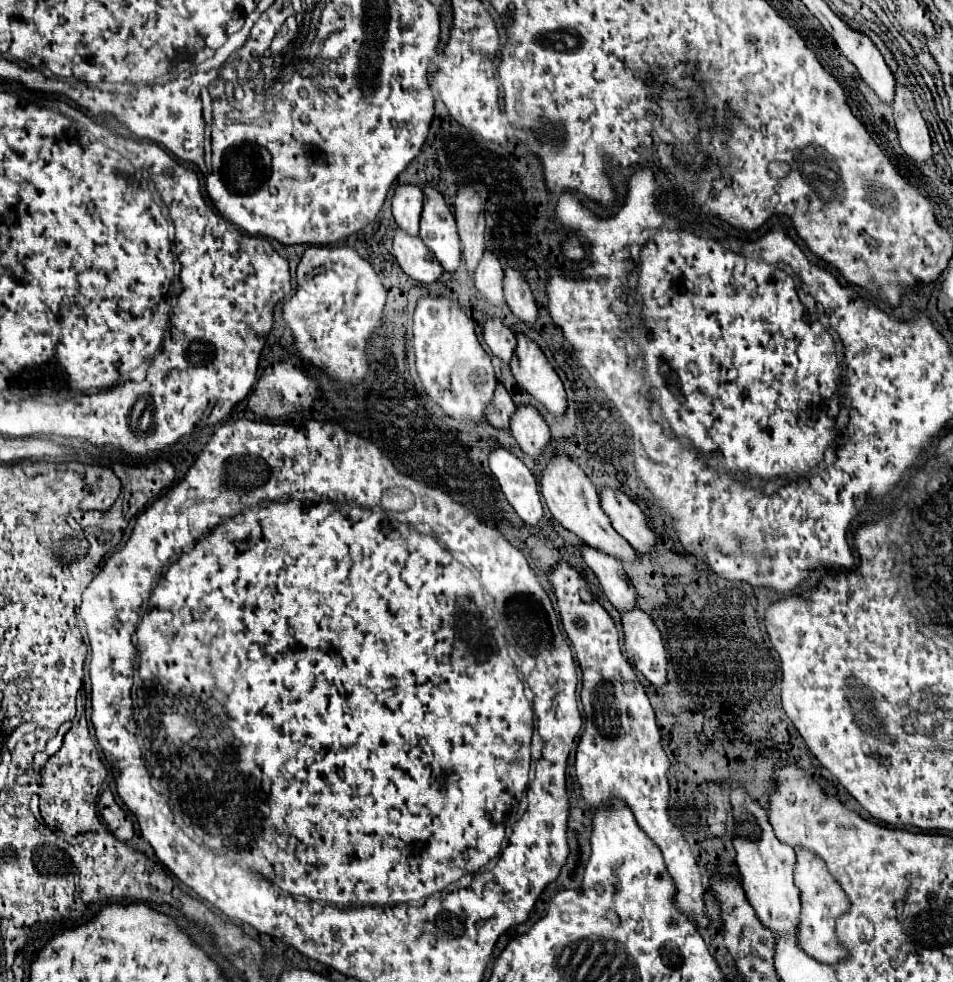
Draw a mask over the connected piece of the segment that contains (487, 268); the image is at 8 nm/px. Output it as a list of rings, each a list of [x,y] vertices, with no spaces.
[[[486,249],[484,259],[480,259],[476,271],[474,271],[474,283],[476,289],[494,305],[502,305],[504,303],[504,295],[502,295],[502,265],[496,259],[496,255],[492,255],[492,251]]]

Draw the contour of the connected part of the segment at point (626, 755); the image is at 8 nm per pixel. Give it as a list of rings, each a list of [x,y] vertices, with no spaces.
[[[566,561],[556,563],[548,571],[548,583],[556,595],[562,625],[576,651],[578,665],[582,669],[580,699],[586,713],[586,727],[582,731],[576,749],[576,777],[582,789],[582,797],[594,813],[594,807],[608,805],[610,799],[624,799],[634,811],[638,825],[648,831],[654,843],[660,847],[666,867],[674,877],[678,895],[676,903],[696,925],[706,927],[704,915],[704,887],[696,859],[680,835],[678,827],[668,817],[668,757],[660,745],[660,733],[656,727],[654,709],[638,681],[632,665],[620,651],[618,631],[608,611],[598,603],[588,581]]]

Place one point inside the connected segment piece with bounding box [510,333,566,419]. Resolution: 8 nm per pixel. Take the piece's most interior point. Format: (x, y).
(532, 370)

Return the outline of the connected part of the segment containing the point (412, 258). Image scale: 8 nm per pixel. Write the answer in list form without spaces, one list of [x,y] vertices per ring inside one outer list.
[[[402,229],[394,233],[394,257],[402,271],[420,283],[434,283],[442,275],[442,267],[432,251],[422,243],[418,235],[408,235]]]

